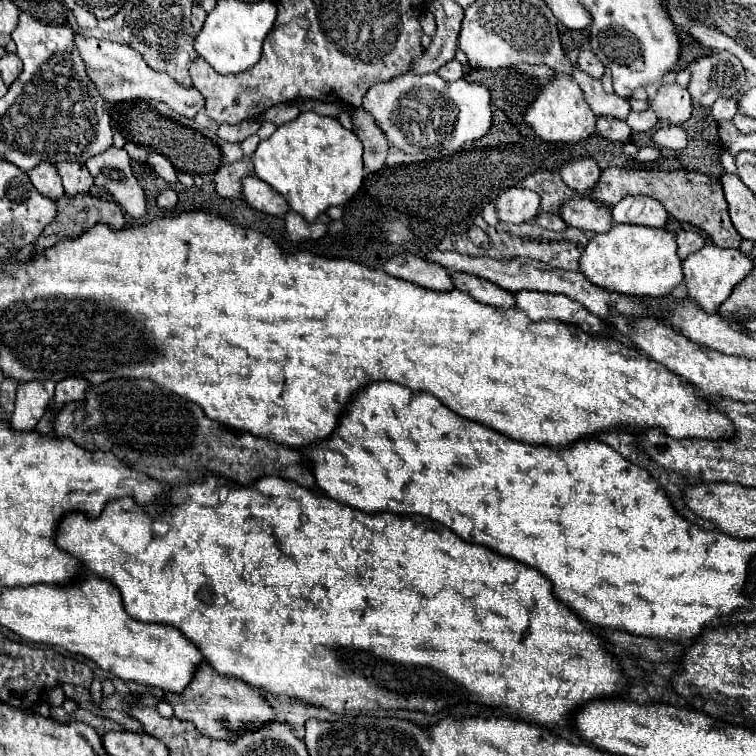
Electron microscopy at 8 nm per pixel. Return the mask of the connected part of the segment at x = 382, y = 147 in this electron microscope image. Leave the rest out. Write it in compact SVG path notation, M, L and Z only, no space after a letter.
M364 109L354 111L352 121L354 133L360 137L364 145L364 167L370 171L378 171L388 155L388 141L382 129L376 125L374 117L370 117L370 113L366 113Z

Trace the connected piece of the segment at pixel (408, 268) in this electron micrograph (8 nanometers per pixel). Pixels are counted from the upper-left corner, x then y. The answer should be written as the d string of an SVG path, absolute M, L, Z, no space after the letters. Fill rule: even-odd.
M412 253L394 255L392 259L384 263L384 271L392 277L416 283L424 289L432 289L432 291L452 291L454 289L450 273L442 265L424 261Z

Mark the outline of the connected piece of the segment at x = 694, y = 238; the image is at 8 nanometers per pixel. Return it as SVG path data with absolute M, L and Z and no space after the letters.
M680 231L676 235L676 243L678 243L680 259L686 259L688 255L700 251L706 245L706 239L700 233L696 233L696 231Z

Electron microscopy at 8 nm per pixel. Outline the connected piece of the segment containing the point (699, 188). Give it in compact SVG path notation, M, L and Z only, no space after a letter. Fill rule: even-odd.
M608 167L602 171L598 183L594 185L590 197L598 201L606 201L616 205L626 195L648 195L658 199L666 211L678 221L688 221L702 229L718 247L740 247L742 235L734 231L734 225L728 215L728 203L722 193L722 185L718 178L710 178L699 172L675 171L646 171L646 169L620 169Z

